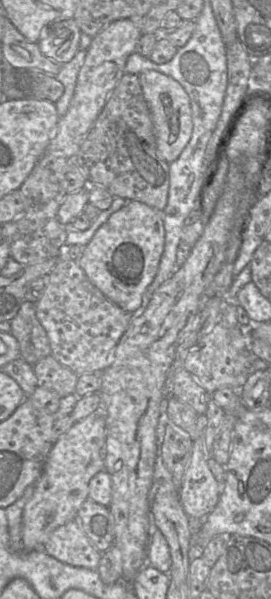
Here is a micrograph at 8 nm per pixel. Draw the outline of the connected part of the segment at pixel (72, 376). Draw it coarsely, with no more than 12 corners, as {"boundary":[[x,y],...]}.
{"boundary":[[52,355],[36,363],[38,387],[61,398],[75,392],[79,376]]}

